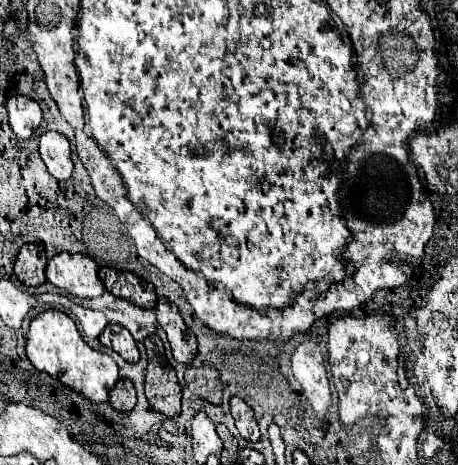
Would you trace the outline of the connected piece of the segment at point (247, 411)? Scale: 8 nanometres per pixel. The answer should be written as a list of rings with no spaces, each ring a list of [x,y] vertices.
[[[231,398],[229,404],[231,404],[231,416],[235,418],[235,426],[237,426],[239,434],[249,442],[257,442],[259,440],[259,426],[255,422],[253,410],[241,398]]]

